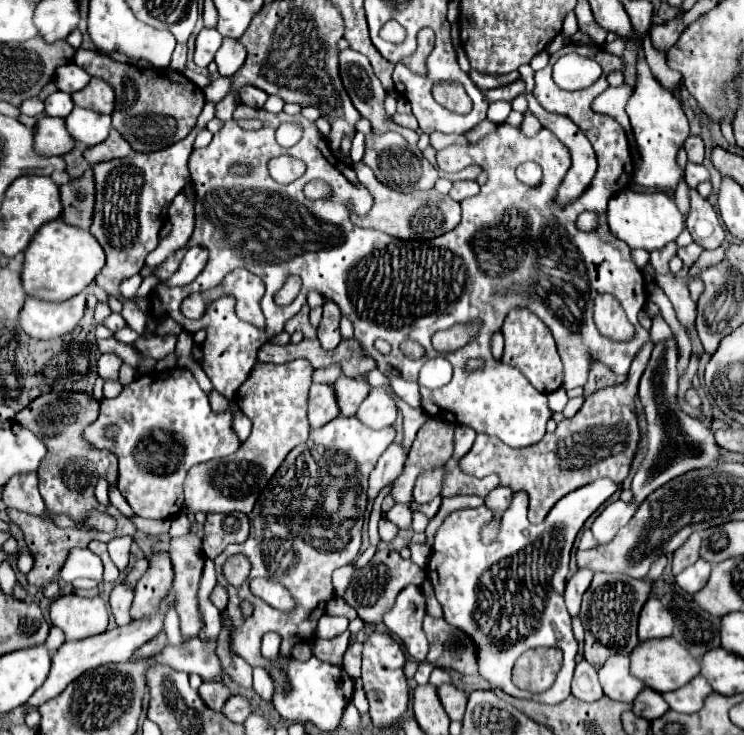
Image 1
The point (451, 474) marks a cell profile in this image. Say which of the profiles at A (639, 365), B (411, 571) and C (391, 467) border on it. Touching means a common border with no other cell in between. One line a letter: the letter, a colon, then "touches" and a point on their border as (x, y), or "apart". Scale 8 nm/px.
A: touches (474, 475)
B: apart
C: apart

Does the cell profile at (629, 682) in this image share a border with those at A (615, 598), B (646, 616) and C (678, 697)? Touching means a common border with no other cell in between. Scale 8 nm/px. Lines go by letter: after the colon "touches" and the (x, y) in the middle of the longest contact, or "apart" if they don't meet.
A: touches (611, 655)
B: apart
C: apart

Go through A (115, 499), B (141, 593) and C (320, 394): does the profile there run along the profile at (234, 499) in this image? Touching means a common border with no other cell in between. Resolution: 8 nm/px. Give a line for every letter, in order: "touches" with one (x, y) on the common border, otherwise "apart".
A: apart
B: apart
C: touches (307, 406)

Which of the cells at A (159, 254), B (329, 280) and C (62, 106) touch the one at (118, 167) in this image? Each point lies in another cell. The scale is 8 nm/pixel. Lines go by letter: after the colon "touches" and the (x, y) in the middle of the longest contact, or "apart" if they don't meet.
A: touches (171, 201)
B: touches (187, 166)
C: apart

